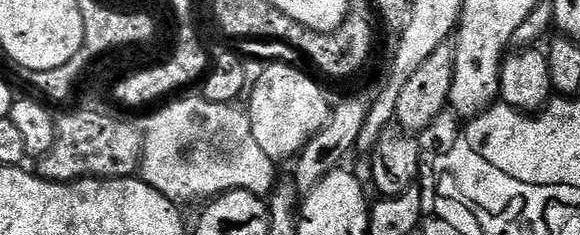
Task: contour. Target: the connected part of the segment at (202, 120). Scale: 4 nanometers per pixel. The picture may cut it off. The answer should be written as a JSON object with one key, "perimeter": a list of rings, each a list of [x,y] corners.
{"perimeter":[[[194,95],[176,101],[150,116],[148,124],[142,127],[139,178],[175,203],[202,196],[210,199],[231,190],[244,190],[261,197],[269,196],[277,182],[277,164],[259,148],[247,112],[238,108],[239,106],[227,103],[208,102],[203,96]]]}

